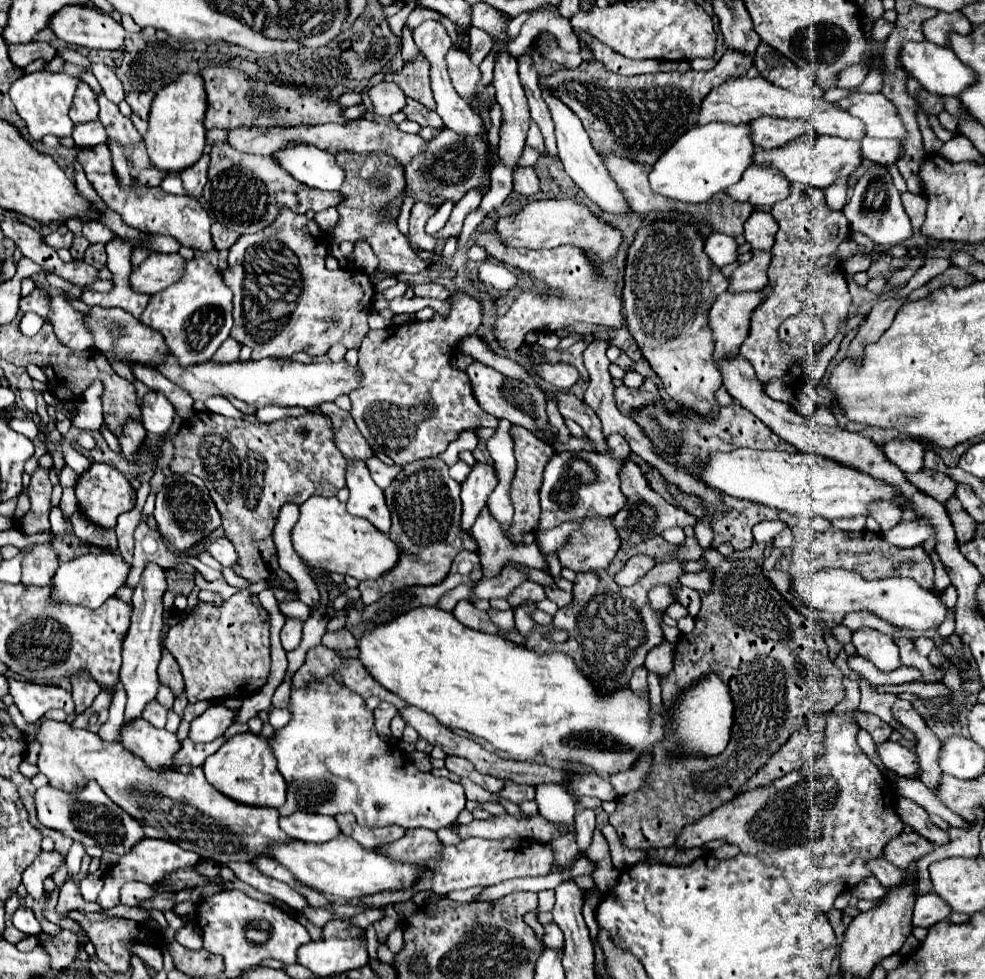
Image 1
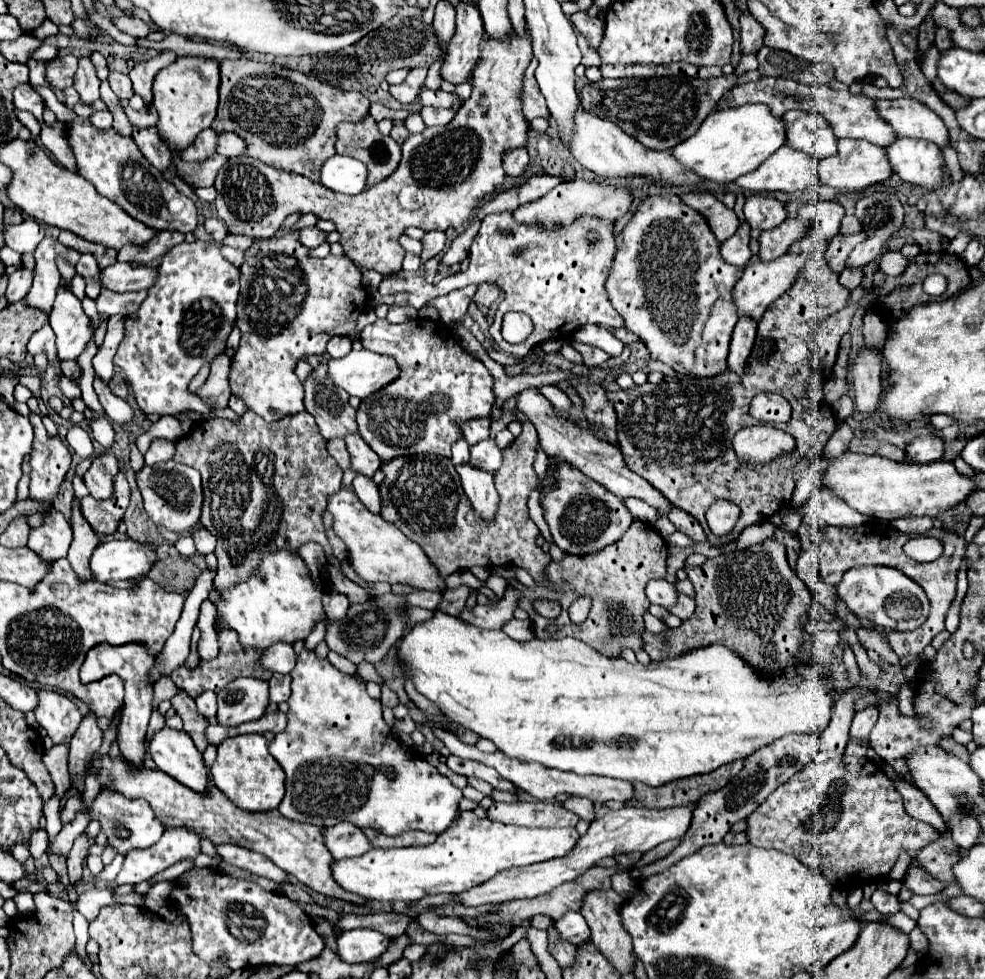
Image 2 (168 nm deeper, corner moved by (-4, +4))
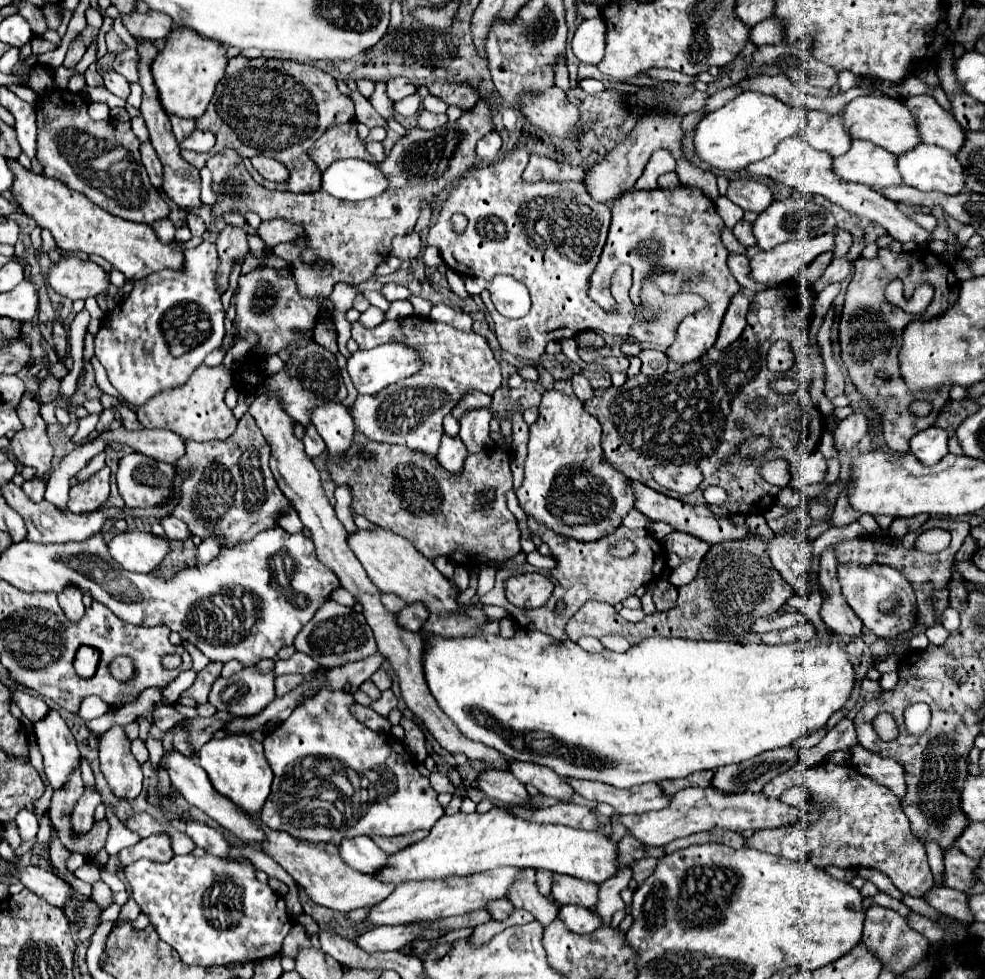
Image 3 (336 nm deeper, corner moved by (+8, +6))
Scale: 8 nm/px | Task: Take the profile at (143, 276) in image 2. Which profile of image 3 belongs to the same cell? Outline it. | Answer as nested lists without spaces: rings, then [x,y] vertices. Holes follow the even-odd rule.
[[[62,257],[48,271],[48,285],[56,293],[60,293],[60,295],[64,295],[64,297],[68,297],[72,301],[96,297],[100,291],[104,291],[108,287],[108,283],[110,283],[108,275],[96,263],[92,263],[92,261],[80,261],[78,257]]]

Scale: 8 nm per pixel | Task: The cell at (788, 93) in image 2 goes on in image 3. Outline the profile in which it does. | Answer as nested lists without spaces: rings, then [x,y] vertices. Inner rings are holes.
[[[886,95],[880,97],[856,97],[852,103],[848,103],[842,111],[846,129],[852,133],[854,139],[866,139],[872,141],[880,147],[884,147],[886,151],[894,153],[894,155],[902,155],[914,147],[918,147],[922,143],[920,133],[918,133],[918,125],[914,115],[910,113],[910,109],[904,105],[902,99],[892,99]]]

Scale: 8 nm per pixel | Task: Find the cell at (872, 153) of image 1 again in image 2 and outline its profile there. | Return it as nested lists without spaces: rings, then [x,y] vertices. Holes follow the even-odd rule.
[[[898,137],[886,147],[886,157],[892,171],[914,185],[934,189],[942,179],[942,151],[930,141]]]

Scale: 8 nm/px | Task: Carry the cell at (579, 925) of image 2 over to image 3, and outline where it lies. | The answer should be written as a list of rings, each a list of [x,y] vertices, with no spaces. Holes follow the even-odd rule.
[[[564,905],[558,911],[558,917],[576,933],[594,933],[602,927],[602,917],[594,909],[580,905]]]

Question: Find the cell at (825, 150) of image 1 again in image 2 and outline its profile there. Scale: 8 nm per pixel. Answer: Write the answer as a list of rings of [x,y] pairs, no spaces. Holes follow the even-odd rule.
[[[838,139],[838,153],[826,159],[820,159],[816,165],[816,171],[822,179],[822,183],[842,189],[842,191],[856,191],[856,189],[866,189],[874,183],[886,181],[892,175],[890,163],[886,161],[886,151],[884,147],[870,145],[868,141],[860,139]]]

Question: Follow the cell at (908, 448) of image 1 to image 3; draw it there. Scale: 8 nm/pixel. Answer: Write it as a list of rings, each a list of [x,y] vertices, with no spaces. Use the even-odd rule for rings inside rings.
[[[928,427],[910,439],[910,451],[926,465],[938,463],[948,453],[948,431],[942,427]]]

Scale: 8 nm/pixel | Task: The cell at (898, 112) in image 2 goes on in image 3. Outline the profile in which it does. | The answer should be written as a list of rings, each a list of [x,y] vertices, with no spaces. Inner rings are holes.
[[[930,95],[906,97],[904,103],[912,109],[912,115],[918,119],[918,131],[924,143],[938,145],[956,153],[966,143],[966,131],[958,125],[954,115],[940,107],[940,103]]]

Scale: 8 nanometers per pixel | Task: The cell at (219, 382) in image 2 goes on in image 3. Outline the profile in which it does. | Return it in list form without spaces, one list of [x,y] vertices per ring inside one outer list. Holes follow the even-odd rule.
[[[200,365],[192,377],[172,391],[160,391],[152,399],[148,399],[142,407],[138,407],[138,421],[146,429],[168,429],[180,435],[184,441],[212,441],[212,439],[228,439],[236,429],[236,419],[232,409],[226,407],[224,395],[232,385],[232,373],[224,365],[208,367]]]

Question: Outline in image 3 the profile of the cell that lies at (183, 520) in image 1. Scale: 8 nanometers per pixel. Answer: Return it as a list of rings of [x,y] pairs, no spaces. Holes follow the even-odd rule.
[[[124,455],[118,465],[118,489],[126,507],[150,507],[170,495],[174,467],[146,455]]]

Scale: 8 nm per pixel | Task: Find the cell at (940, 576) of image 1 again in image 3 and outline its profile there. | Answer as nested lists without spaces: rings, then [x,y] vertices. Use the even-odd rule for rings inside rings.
[[[930,529],[922,533],[916,541],[916,549],[926,553],[938,553],[946,549],[948,545],[950,545],[950,533],[946,529]]]

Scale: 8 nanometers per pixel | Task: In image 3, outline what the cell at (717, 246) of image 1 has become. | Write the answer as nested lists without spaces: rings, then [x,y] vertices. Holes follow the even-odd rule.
[[[730,255],[728,267],[730,267],[734,279],[740,283],[742,289],[746,289],[746,291],[750,291],[750,293],[764,291],[762,285],[750,277],[750,259],[748,259],[746,255]]]

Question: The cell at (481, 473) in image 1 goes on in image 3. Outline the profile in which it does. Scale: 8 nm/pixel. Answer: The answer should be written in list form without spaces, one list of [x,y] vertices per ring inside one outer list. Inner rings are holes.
[[[480,407],[464,413],[460,417],[460,437],[468,447],[468,453],[478,453],[484,451],[490,439],[490,419],[492,419],[492,409],[490,407]]]

